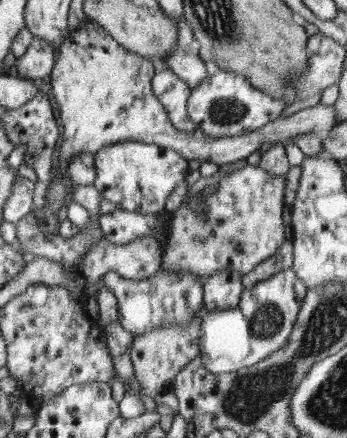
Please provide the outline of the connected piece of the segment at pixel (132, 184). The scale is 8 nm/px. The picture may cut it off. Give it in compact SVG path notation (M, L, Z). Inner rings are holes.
M119 141L113 145L103 146L94 154L96 178L94 188L105 200L117 205L117 209L138 214L162 213L167 198L170 198L175 188L187 176L187 159L184 155L170 147L159 146L158 143L144 143L143 141Z

